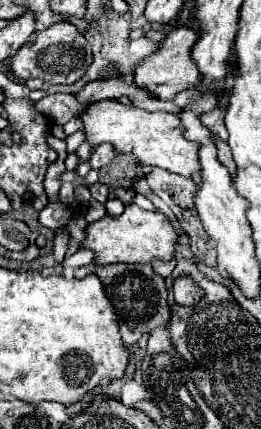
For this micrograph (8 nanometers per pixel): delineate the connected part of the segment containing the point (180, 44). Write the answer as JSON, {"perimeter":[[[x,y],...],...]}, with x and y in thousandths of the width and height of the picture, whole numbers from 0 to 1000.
{"perimeter":[[[720,63],[659,68],[613,100],[613,114],[575,133],[559,133],[552,147],[513,156],[513,193],[582,226],[621,235],[659,231],[682,212],[736,207],[743,189],[759,189],[759,161],[743,161],[743,142],[728,142],[728,105],[743,105],[743,68]]]}

